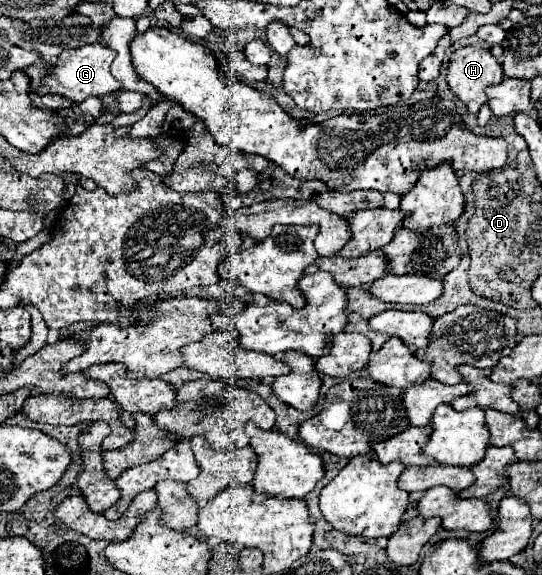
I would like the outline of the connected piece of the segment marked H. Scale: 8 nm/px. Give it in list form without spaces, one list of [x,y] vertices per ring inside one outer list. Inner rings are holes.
[[[466,46],[450,56],[446,74],[448,86],[472,114],[488,102],[486,88],[498,84],[502,78],[502,66],[488,48]]]

